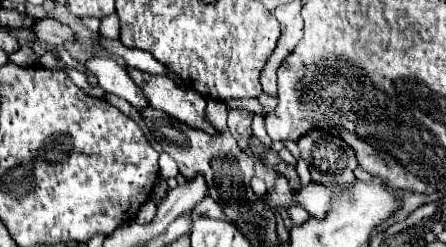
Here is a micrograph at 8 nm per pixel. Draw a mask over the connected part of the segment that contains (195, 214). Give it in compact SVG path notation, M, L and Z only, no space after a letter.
M205 199L205 203L199 203L195 206L195 209L191 211L191 219L195 221L200 217L215 217L215 219L221 219L221 221L229 221L227 215L223 213L221 205L213 199Z

